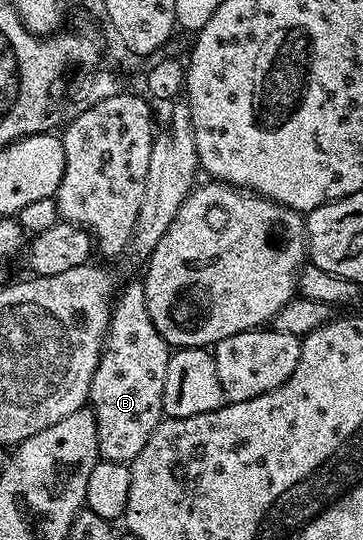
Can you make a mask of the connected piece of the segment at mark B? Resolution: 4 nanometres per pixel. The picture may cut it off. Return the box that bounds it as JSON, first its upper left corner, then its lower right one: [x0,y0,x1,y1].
[88,282,171,464]

